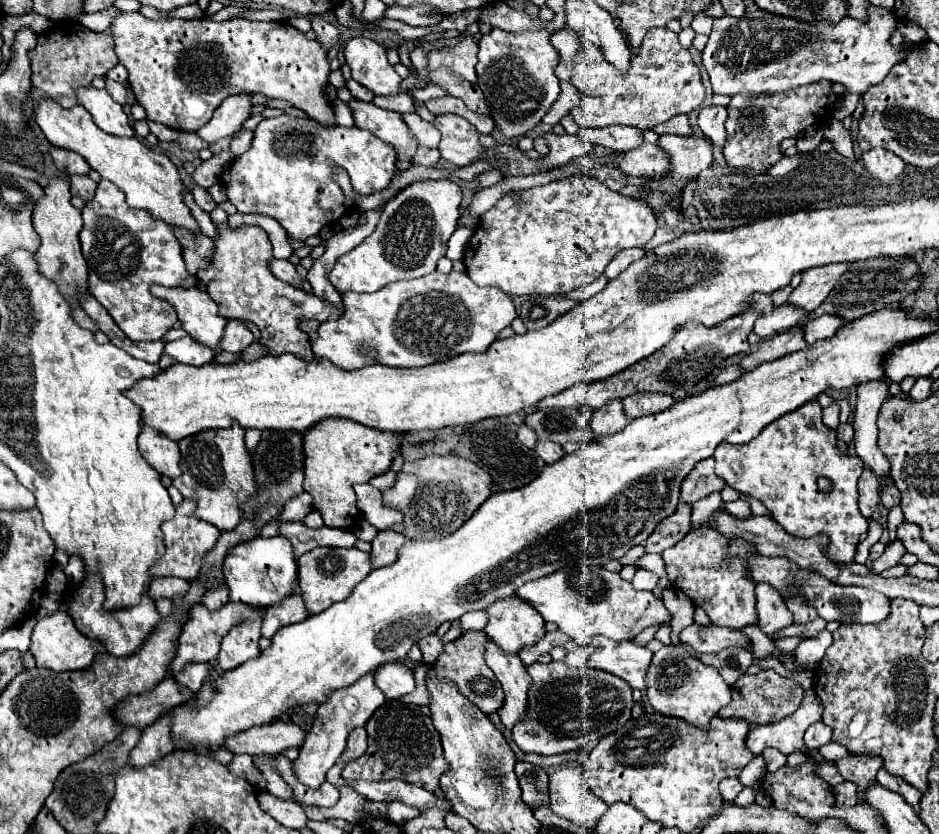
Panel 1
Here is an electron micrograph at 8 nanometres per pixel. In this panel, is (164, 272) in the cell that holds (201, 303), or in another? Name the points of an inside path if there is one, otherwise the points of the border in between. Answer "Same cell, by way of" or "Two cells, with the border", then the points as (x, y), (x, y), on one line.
Two cells, with the border (179, 320), (174, 306), (168, 303), (168, 301), (156, 297), (151, 292), (151, 288), (157, 284), (167, 288), (197, 287)

